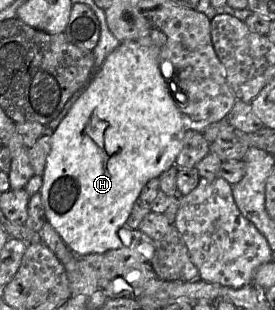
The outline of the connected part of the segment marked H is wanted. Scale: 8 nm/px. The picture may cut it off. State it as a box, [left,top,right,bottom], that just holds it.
[40,41,189,255]

